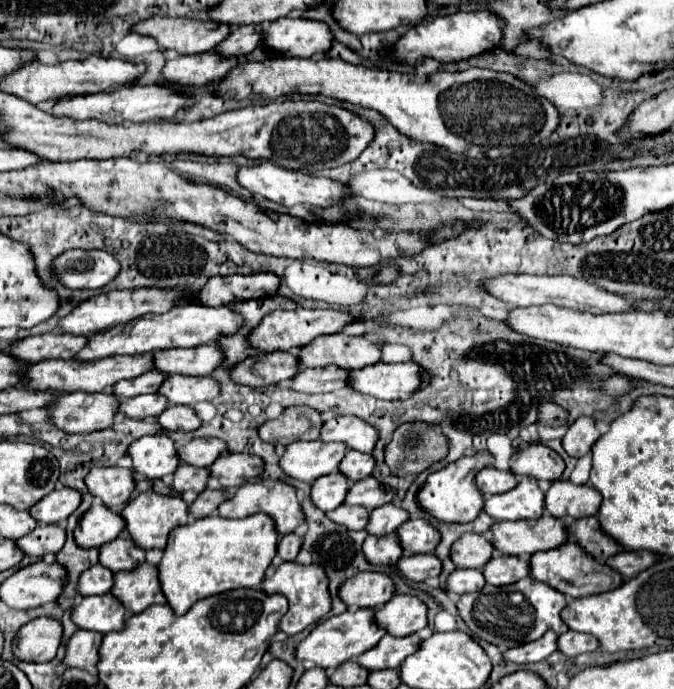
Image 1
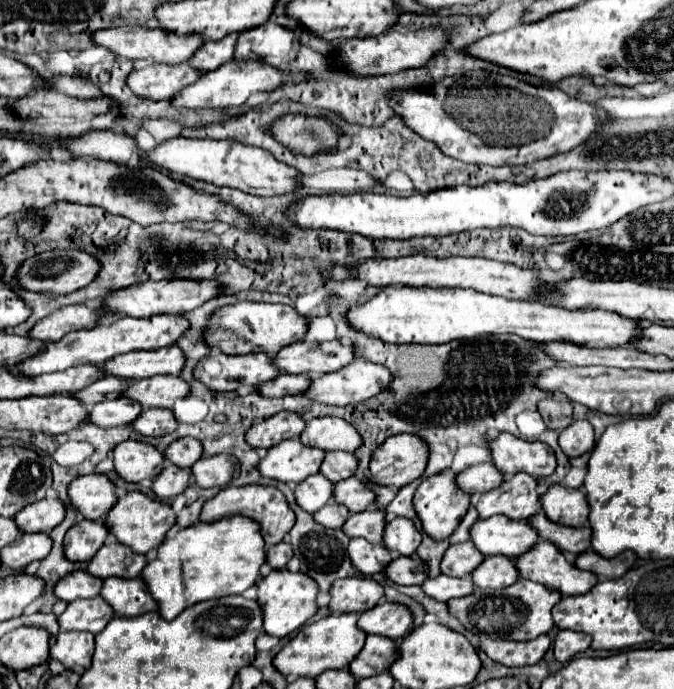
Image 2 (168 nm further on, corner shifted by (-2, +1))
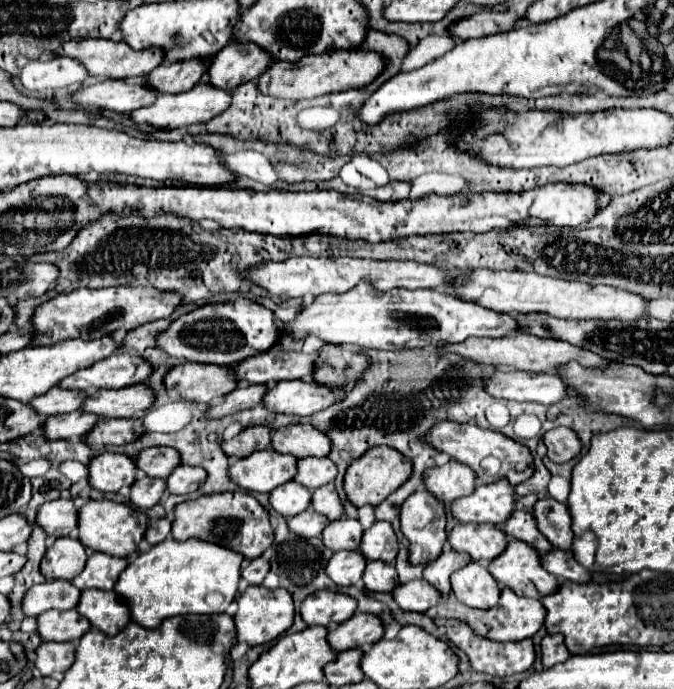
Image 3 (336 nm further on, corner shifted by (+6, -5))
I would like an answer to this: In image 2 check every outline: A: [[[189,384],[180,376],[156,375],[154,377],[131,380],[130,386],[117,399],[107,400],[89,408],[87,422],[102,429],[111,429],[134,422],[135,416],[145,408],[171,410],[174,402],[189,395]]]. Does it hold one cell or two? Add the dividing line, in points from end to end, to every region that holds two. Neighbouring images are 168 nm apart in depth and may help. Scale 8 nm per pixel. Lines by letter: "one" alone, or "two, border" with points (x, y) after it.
A: two, border (120, 397), (137, 402), (143, 408)

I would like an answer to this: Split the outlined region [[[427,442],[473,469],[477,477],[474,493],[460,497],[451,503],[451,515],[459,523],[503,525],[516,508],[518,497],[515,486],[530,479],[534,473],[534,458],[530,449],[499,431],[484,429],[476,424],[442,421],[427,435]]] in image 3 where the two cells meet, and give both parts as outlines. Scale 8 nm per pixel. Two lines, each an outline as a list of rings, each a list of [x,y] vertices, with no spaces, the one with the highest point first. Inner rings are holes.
[[[442,421],[436,424],[427,435],[427,442],[439,451],[448,454],[452,460],[459,461],[473,469],[477,477],[477,486],[488,485],[506,477],[510,484],[517,486],[530,479],[534,473],[534,458],[530,449],[522,443],[499,431],[484,429],[476,424],[461,424]]]
[[[501,477],[495,483],[476,486],[471,495],[451,503],[451,515],[459,523],[503,525],[516,508],[515,486]]]

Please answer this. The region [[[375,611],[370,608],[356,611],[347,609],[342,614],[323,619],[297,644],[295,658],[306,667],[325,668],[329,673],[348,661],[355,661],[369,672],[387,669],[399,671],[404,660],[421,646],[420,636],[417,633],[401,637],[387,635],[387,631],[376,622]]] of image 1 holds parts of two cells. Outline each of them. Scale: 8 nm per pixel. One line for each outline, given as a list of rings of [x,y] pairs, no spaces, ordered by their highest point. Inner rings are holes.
[[[364,608],[356,611],[347,609],[344,613],[332,616],[317,623],[312,632],[301,640],[295,649],[295,658],[306,667],[321,667],[331,673],[344,662],[355,661],[378,644],[387,631],[376,622],[375,609]]]
[[[417,633],[401,637],[385,635],[374,648],[355,658],[355,662],[369,672],[387,669],[399,671],[404,660],[407,660],[408,656],[415,653],[420,646],[421,639]]]

